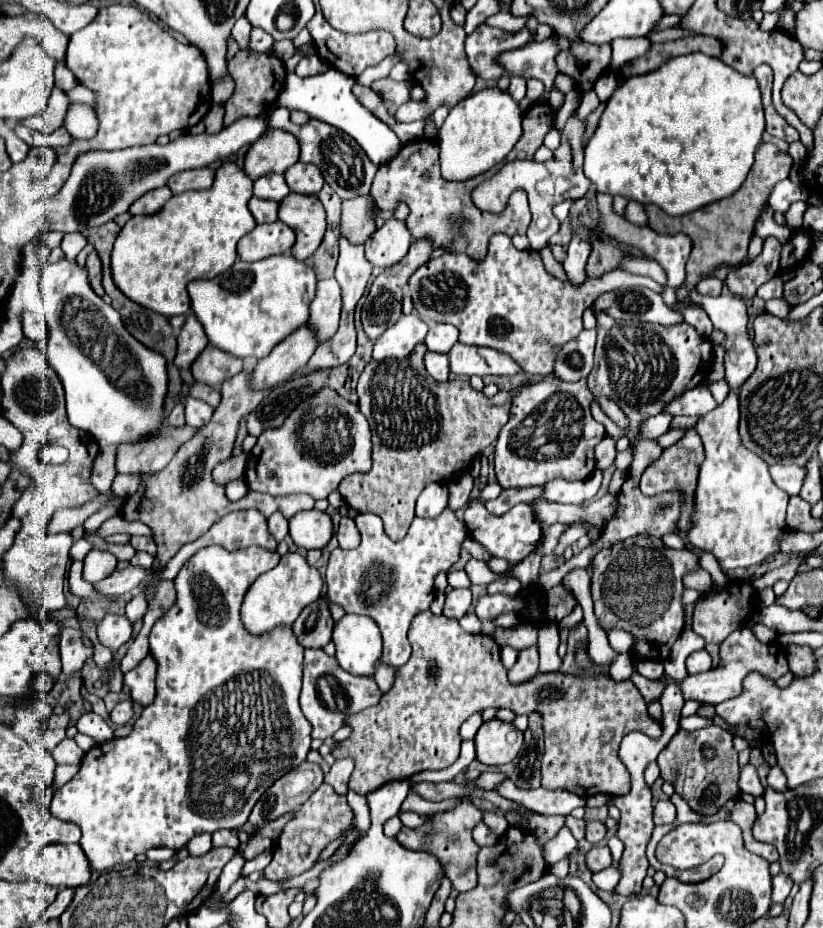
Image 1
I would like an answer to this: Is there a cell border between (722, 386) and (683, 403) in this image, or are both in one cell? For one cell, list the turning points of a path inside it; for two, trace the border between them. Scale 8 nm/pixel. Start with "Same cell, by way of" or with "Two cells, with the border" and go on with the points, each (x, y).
Two cells, with the border (706, 381), (707, 385), (710, 387), (710, 390), (712, 391), (712, 394), (714, 395), (714, 398), (716, 399), (716, 402), (719, 405)

